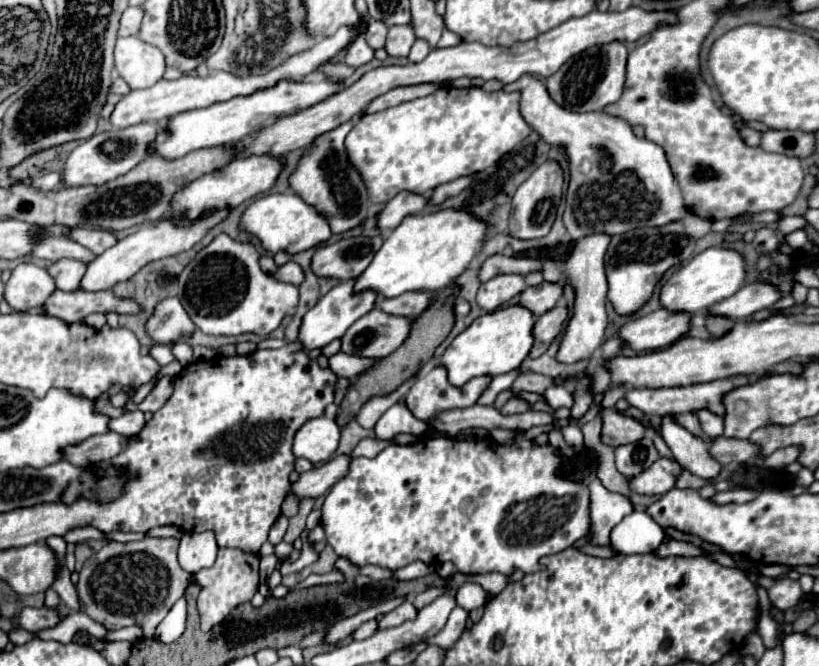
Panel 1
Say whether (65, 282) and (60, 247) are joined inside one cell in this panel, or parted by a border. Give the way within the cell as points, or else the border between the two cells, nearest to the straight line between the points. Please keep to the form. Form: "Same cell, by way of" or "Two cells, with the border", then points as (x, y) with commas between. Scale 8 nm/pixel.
Two cells, with the border (48, 263), (53, 263), (59, 261), (60, 259), (68, 258), (84, 262), (87, 266)

